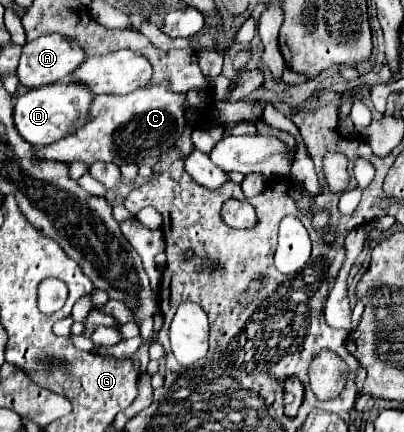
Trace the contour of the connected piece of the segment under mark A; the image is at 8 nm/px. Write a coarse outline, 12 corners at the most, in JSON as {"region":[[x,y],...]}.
{"region":[[47,34],[23,46],[25,88],[69,78],[83,64],[75,38]]}

